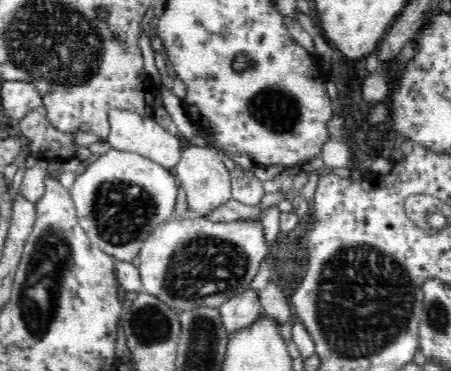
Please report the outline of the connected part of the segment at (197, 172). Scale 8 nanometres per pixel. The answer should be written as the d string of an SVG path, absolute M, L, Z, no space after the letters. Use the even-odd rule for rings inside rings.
M186 145L181 148L180 161L174 167L174 177L186 193L187 209L199 215L208 215L223 203L231 200L231 171L224 163L222 154L212 148Z

